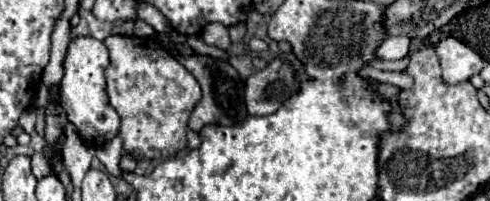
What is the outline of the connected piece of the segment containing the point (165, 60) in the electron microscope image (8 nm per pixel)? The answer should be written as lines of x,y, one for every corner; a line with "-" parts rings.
109,35
105,45
111,55
111,65
105,69
107,95
121,117
123,151
135,159
165,159
183,151
189,113
201,101
195,77
155,37

